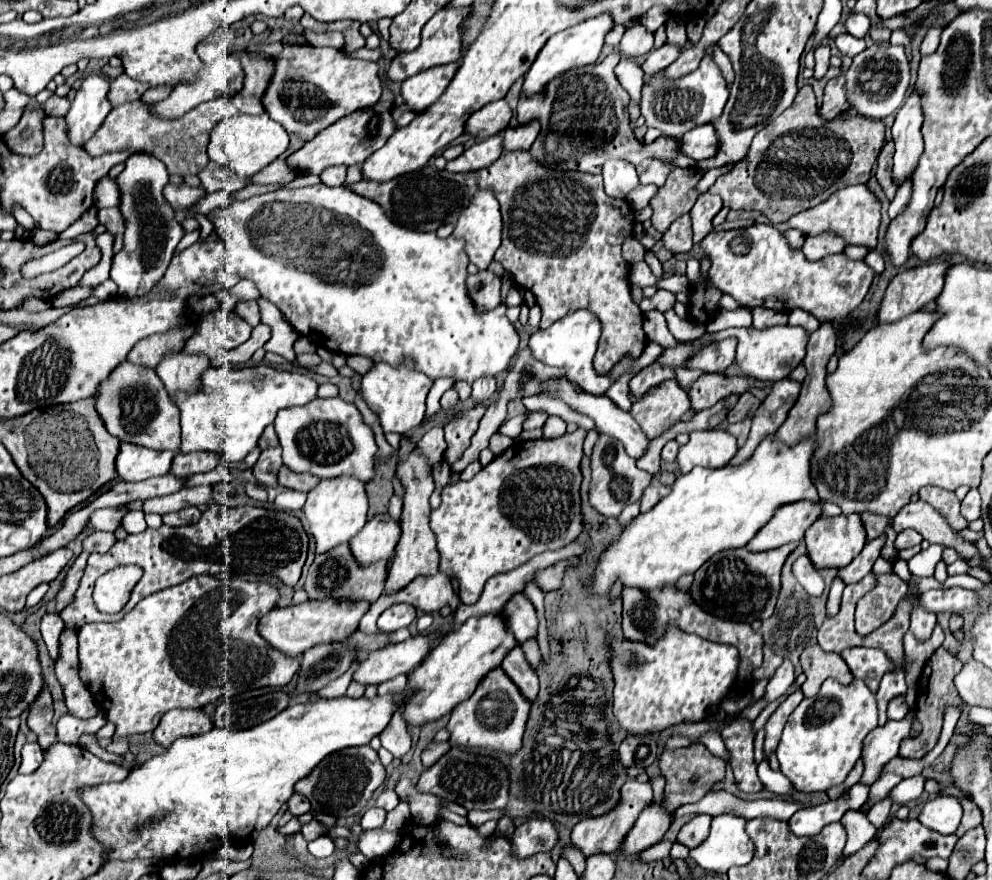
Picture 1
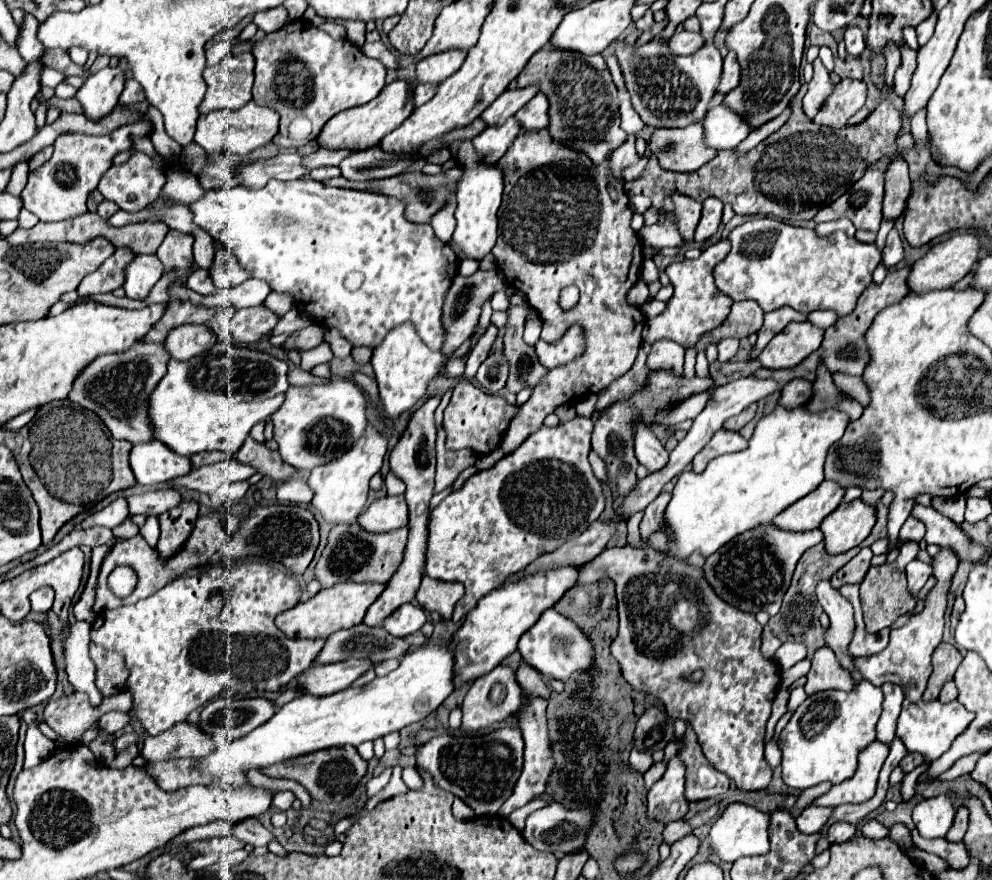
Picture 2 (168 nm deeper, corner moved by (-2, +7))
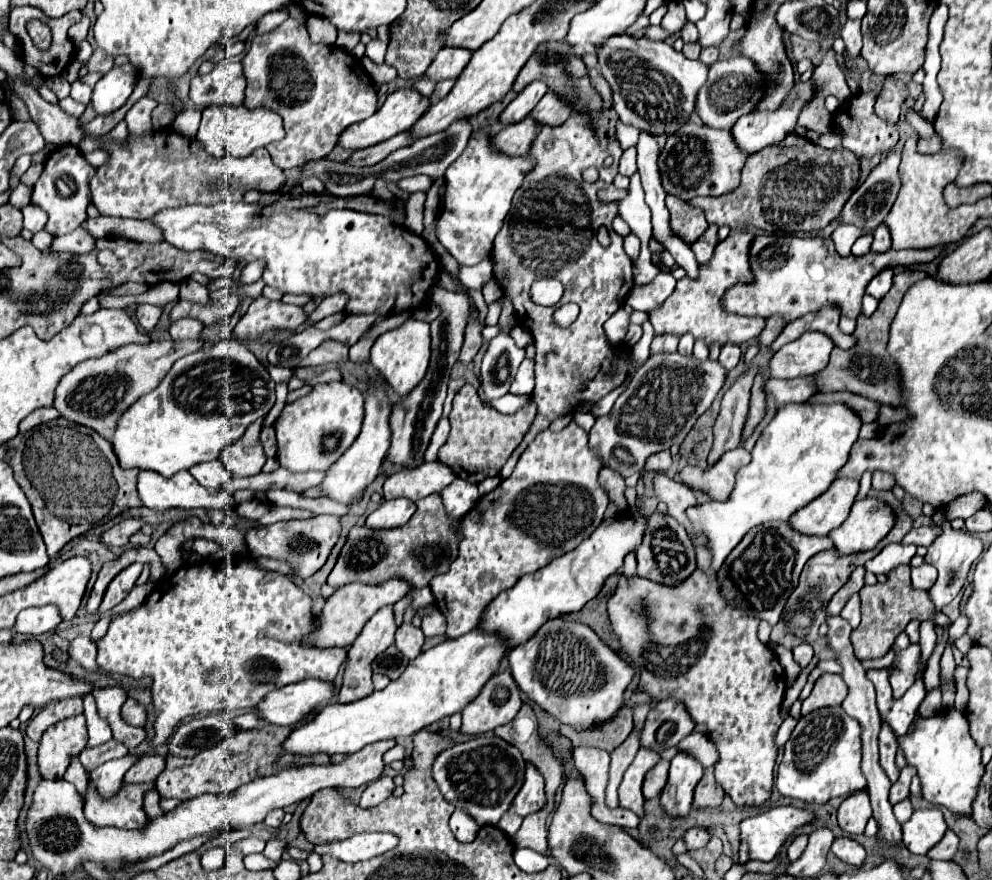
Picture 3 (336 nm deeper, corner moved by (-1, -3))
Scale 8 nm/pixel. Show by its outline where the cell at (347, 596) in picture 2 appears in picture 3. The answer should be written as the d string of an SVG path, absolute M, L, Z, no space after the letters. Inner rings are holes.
M391 578L389 582L381 582L381 584L361 584L361 582L353 582L353 584L345 584L341 588L335 590L333 596L327 598L327 604L321 612L321 618L317 618L317 630L313 632L313 636L309 636L307 640L313 646L351 646L351 642L355 642L355 638L361 634L363 626L369 622L369 618L381 610L383 606L395 604L399 602L413 586L409 586L409 582L403 582L401 578Z

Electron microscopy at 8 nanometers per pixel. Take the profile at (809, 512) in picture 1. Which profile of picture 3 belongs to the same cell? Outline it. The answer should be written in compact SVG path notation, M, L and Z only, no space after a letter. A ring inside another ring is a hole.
M837 478L827 492L823 492L819 498L815 498L789 518L791 526L805 534L827 536L831 530L839 528L845 522L857 492L859 480Z

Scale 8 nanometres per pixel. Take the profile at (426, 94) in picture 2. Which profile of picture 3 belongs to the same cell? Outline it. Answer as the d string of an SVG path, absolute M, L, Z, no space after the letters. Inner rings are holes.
M441 80L441 82L437 82L437 84L435 84L435 92L433 92L433 96L431 96L431 102L437 102L437 100L441 100L443 96L447 96L447 94L451 92L453 84L455 84L455 80Z

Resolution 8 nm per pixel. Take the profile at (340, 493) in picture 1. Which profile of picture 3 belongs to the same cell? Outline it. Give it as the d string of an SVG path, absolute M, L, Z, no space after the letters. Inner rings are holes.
M369 384L365 396L365 420L363 420L361 434L351 444L351 448L327 470L327 476L321 484L327 498L337 500L341 504L349 504L363 488L367 488L367 484L371 484L377 478L381 462L389 450L389 434L391 434L389 416L391 416L391 408L383 384Z

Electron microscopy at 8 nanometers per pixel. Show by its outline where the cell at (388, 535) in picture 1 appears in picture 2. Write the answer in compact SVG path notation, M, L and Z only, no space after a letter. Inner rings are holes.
M384 496L378 498L360 518L358 524L366 532L386 534L408 524L408 508L404 496Z

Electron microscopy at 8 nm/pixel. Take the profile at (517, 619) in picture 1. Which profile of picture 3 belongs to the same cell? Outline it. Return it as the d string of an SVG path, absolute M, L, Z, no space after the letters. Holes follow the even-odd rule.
M561 618L545 622L525 644L515 646L509 652L509 668L531 702L549 712L559 724L573 726L577 732L609 722L623 706L623 692L635 676L635 668L587 624Z

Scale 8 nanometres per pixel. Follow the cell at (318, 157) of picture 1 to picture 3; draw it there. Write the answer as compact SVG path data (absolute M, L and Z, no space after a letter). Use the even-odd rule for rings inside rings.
M399 88L395 90L393 94L387 96L385 104L367 120L359 122L359 124L353 124L349 126L343 134L341 134L341 140L339 140L339 146L345 146L345 148L353 148L353 150L359 150L359 148L367 148L367 146L373 146L375 142L383 142L385 138L391 138L403 130L409 130L425 112L427 108L431 106L429 98L425 98L423 94L419 94L415 88Z

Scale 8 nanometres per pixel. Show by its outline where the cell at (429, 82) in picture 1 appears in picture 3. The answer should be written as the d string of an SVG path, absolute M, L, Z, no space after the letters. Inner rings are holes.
M441 48L439 54L435 56L435 60L431 62L429 70L427 70L427 78L433 80L433 82L439 82L439 80L447 80L447 78L457 78L463 68L467 66L467 62L471 60L471 50L467 48Z

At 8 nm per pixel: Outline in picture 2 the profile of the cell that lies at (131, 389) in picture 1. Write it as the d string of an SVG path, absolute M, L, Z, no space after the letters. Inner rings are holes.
M136 342L132 348L120 354L98 356L76 378L68 398L78 402L82 408L96 412L114 438L122 438L132 444L150 442L152 440L150 418L146 416L150 404L150 392L154 392L154 388L166 374L168 360L170 358L168 352L164 350L164 344L144 344L144 342Z

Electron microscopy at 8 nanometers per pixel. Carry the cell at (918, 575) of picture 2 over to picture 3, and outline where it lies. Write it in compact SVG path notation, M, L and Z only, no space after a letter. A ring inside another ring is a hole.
M921 564L919 568L911 568L911 584L919 590L929 590L937 578L937 570L931 564Z

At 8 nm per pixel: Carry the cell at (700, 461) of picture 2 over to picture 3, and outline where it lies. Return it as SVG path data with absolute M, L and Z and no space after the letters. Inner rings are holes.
M735 448L731 452L725 452L721 460L709 470L701 472L699 468L687 466L681 472L681 478L693 488L699 488L701 492L705 492L712 500L723 502L733 492L737 470L741 466L747 466L749 462L751 462L751 454L745 448Z

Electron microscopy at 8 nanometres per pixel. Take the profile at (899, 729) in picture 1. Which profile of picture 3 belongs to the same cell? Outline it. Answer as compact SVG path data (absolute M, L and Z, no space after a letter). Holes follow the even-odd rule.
M865 790L849 796L839 806L839 826L849 834L863 834L867 820L871 818L869 794Z

